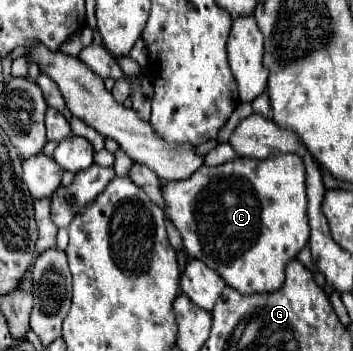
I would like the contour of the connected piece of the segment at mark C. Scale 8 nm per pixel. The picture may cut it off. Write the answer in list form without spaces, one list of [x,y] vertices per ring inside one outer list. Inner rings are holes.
[[[274,153],[274,157],[270,157],[266,161],[260,161],[260,159],[240,159],[238,157],[238,159],[234,159],[230,163],[224,163],[220,167],[200,167],[186,181],[172,181],[172,183],[168,183],[162,189],[162,195],[164,195],[166,207],[168,207],[168,215],[170,215],[170,219],[174,221],[176,229],[182,235],[182,243],[184,243],[184,249],[186,249],[188,257],[198,257],[198,259],[206,261],[206,265],[210,265],[214,271],[218,271],[222,275],[222,279],[230,287],[234,287],[238,293],[242,293],[242,295],[280,289],[282,281],[284,281],[286,261],[296,257],[298,251],[308,243],[308,215],[306,215],[308,199],[306,199],[306,171],[304,169],[306,167],[304,167],[304,161],[300,159],[300,155],[294,155],[294,153]]]

